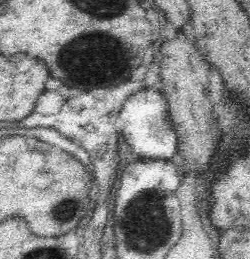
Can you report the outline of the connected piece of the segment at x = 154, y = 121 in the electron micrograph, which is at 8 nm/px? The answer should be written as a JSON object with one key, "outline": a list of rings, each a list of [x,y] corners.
{"outline":[[[140,88],[132,92],[121,108],[119,122],[120,130],[131,146],[135,158],[170,160],[178,149],[177,134],[169,115],[167,100],[159,89]]]}

